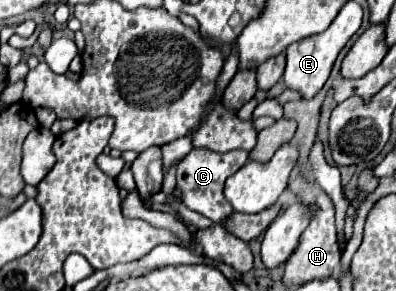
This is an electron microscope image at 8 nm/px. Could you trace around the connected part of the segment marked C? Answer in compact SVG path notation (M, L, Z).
M194 148L176 166L176 188L182 194L182 202L190 210L200 212L206 218L210 218L212 222L220 224L226 216L232 214L232 206L228 204L228 200L222 194L224 180L228 176L232 176L234 172L238 172L246 164L246 160L248 160L248 152L244 152L244 150L232 150L226 154L220 154L220 152L212 152L208 148Z

